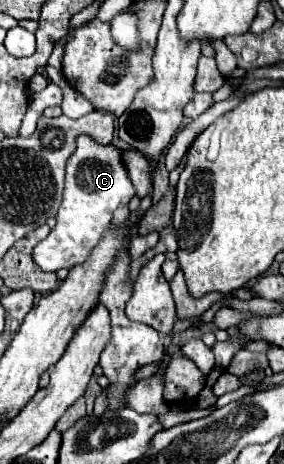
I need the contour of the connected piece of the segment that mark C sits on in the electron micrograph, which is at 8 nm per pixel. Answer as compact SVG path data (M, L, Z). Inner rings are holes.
M80 136L76 152L66 164L66 188L64 200L56 214L56 226L48 238L34 248L34 262L44 272L56 272L60 268L70 270L82 264L106 232L112 212L120 204L128 204L134 194L136 190L122 162L122 150L112 144L98 146L90 136Z

